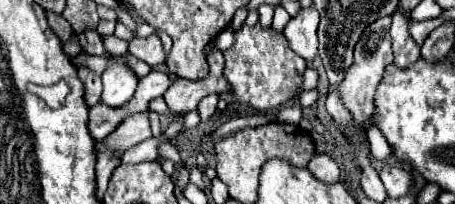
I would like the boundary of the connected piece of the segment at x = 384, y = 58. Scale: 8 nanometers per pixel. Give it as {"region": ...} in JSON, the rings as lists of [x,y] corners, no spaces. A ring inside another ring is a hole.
{"region":[[[381,17],[381,19],[377,19],[375,23],[371,23],[371,25],[363,31],[361,39],[357,41],[355,59],[353,59],[353,65],[347,69],[345,79],[343,79],[337,87],[329,85],[329,93],[331,93],[331,91],[337,91],[337,93],[341,95],[345,109],[351,111],[351,115],[353,115],[353,123],[361,123],[361,127],[367,125],[367,121],[371,119],[371,115],[373,115],[373,111],[375,111],[375,89],[377,89],[377,85],[379,85],[381,79],[383,79],[385,67],[393,63],[389,25],[391,25],[391,17]]]}

